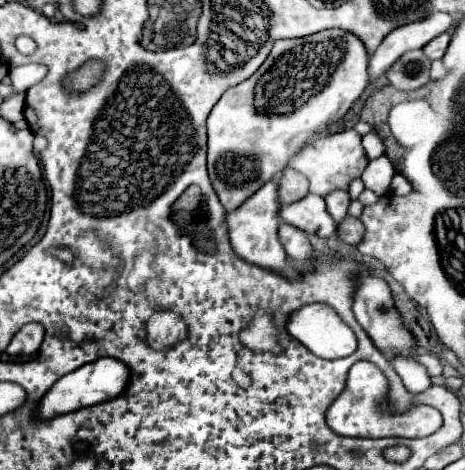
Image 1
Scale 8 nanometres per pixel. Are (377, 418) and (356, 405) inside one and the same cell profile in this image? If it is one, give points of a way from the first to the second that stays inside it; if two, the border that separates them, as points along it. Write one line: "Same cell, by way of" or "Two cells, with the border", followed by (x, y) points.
Same cell, by way of (367, 415)

